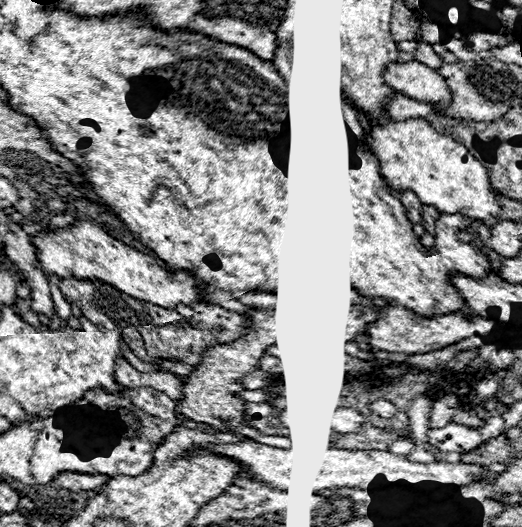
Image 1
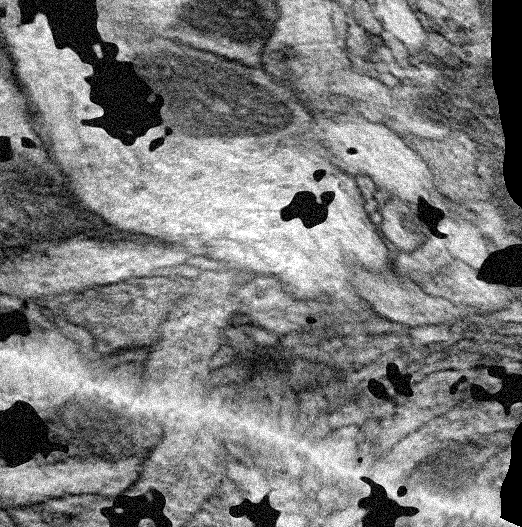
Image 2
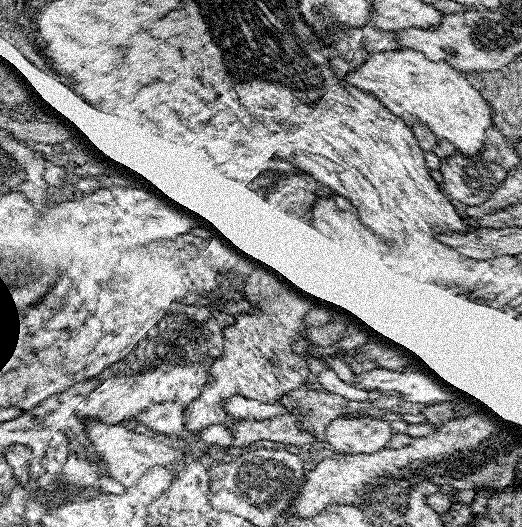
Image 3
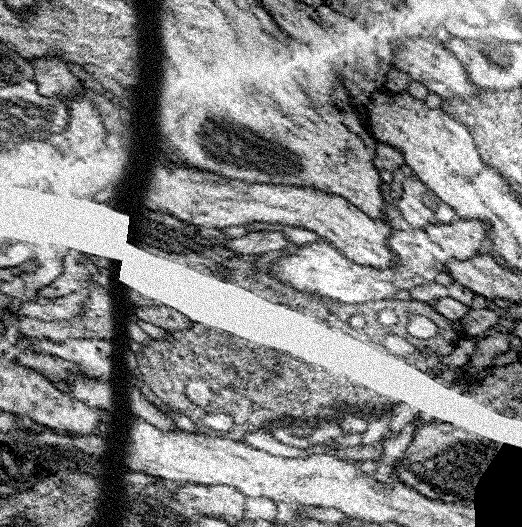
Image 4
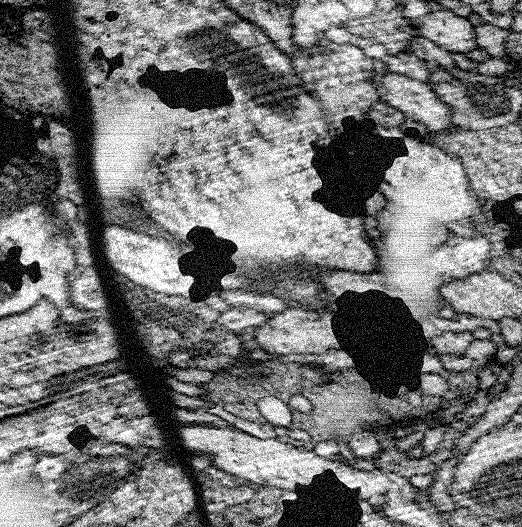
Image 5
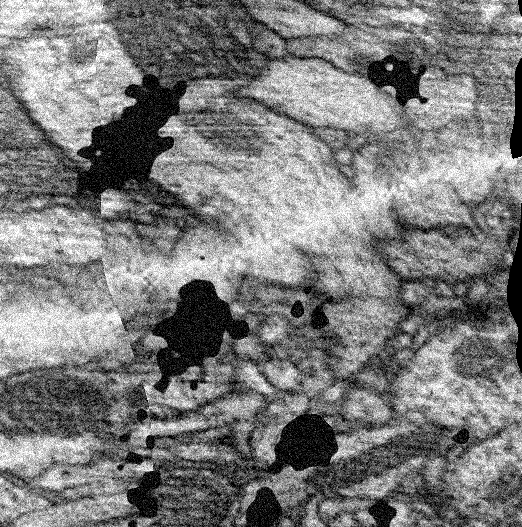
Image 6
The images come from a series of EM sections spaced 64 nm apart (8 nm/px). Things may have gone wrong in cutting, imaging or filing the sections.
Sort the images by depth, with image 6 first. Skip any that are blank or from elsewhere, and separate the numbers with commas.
6, 3, 2, 1, 5, 4

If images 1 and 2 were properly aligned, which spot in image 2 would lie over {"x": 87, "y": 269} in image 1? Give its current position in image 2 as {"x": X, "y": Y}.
{"x": 69, "y": 280}

